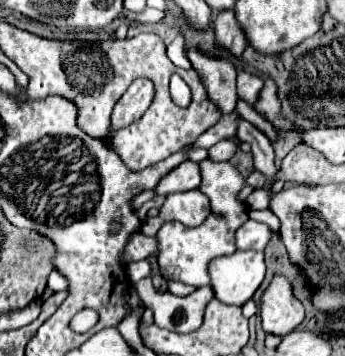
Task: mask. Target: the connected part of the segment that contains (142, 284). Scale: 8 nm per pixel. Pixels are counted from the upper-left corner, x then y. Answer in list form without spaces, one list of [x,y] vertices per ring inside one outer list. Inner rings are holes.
[[[150,277],[140,280],[136,290],[142,302],[154,310],[154,320],[158,328],[188,334],[202,326],[204,322],[204,308],[214,298],[210,286],[196,288],[190,296],[176,296],[170,292],[158,294],[152,286]]]

